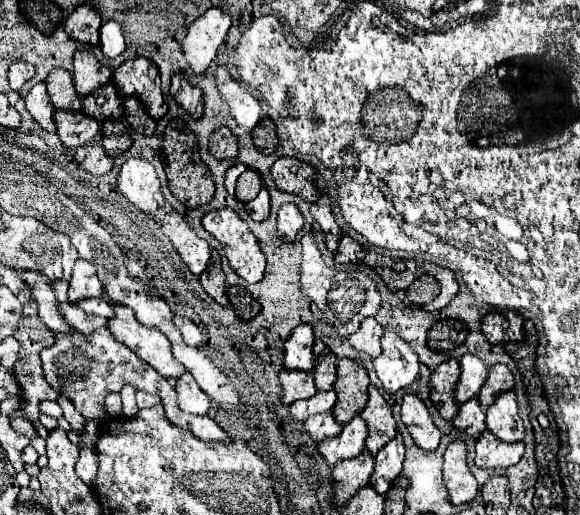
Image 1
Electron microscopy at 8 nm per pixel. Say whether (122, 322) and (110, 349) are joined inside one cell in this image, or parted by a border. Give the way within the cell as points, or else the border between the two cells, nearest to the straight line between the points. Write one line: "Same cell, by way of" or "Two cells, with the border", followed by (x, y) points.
Two cells, with the border (107, 328), (118, 342), (125, 344), (132, 352), (135, 352), (135, 355), (138, 355), (146, 364), (150, 364), (152, 368), (155, 368), (167, 379)

